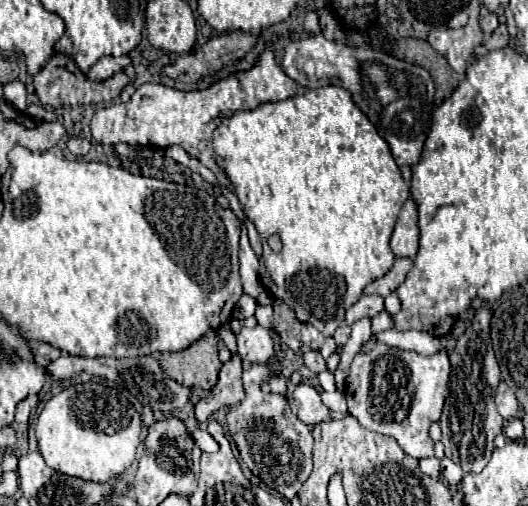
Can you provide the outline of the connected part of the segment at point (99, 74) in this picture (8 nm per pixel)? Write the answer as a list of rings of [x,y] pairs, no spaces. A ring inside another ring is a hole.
[[[103,56],[87,74],[89,80],[107,80],[111,78],[115,72],[123,70],[125,66],[131,64],[131,58],[129,56],[121,56],[121,58],[115,58],[115,56]]]

